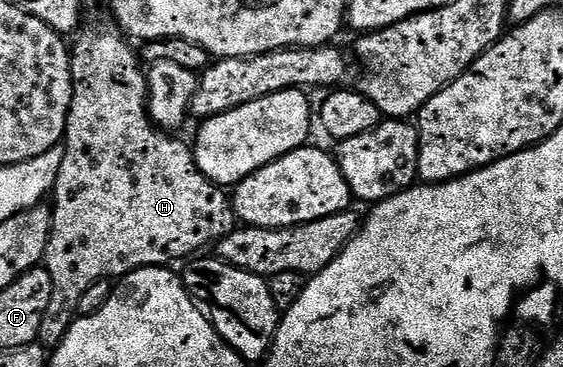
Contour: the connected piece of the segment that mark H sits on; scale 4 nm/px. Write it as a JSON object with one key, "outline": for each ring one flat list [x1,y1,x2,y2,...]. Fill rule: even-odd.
{"outline":[[111,29,111,31,84,31,77,36,79,39,72,43,70,47,70,68,72,69,72,81,74,82,72,105,66,118,64,161,60,161,60,173,56,177,52,192,54,220,52,221,52,233,50,234,44,260,46,272,52,277,52,301,48,305,48,313,44,313,44,321,40,321,40,333,38,334,38,343,46,349,53,349,62,344,68,329,73,325,78,315,80,297,84,297,84,293,91,285,96,285,96,281,101,279,118,281,121,280,122,276,141,267,164,267,174,265,177,259,183,258,182,260,185,260,187,257,197,256,201,252,198,251,201,247,206,247,209,243,210,246,217,244,218,240,223,239,224,236,231,235,240,223,238,216,234,214,234,205,228,198,227,192,219,187,217,183,213,183,196,165,191,144,187,140,185,143,182,139,174,139,178,137,163,131,161,127,157,127,150,120,150,109,146,105,150,96,150,81,147,68,144,66,139,52,138,55,134,52,135,44,117,29]]}

